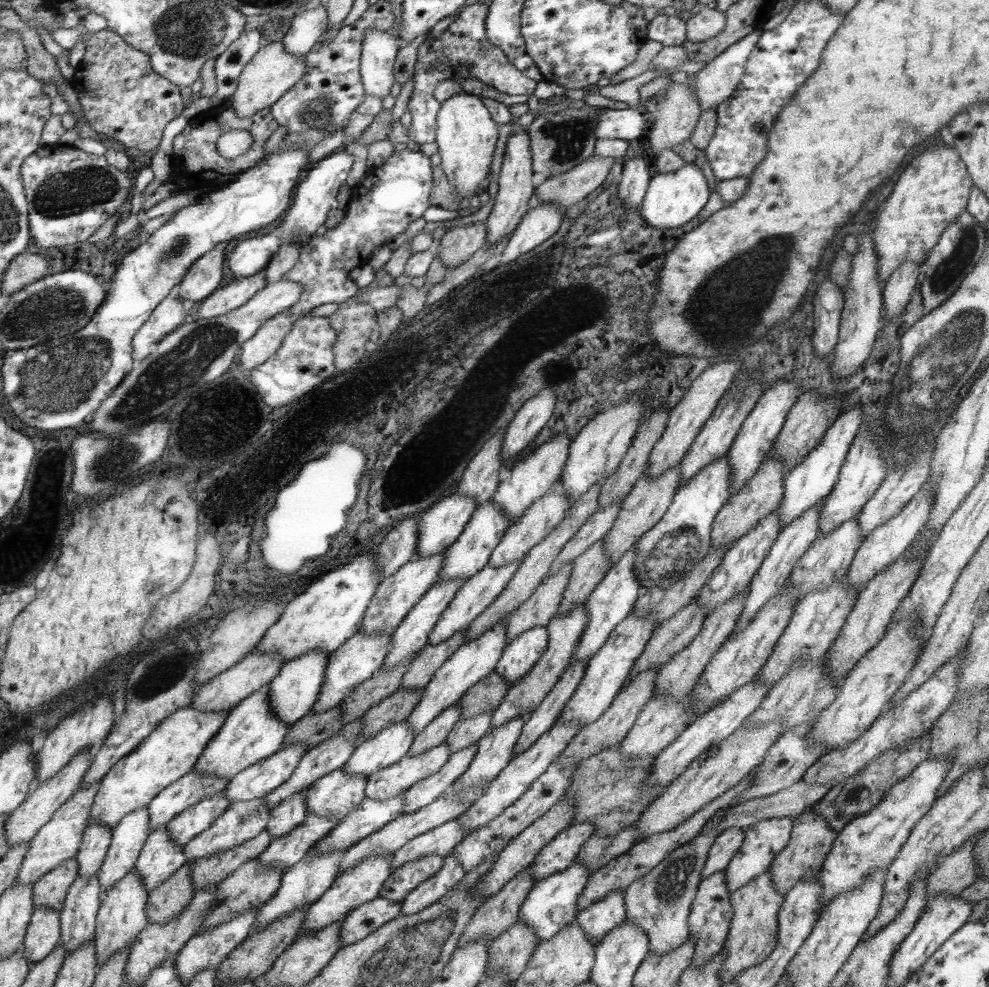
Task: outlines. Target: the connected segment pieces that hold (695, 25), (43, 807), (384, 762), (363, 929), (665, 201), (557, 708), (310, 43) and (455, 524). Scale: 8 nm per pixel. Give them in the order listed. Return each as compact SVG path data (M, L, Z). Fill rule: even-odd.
M709 7L697 9L684 16L687 28L687 40L702 42L721 34L726 26L725 12Z
M90 747L83 748L83 750L79 752L65 768L62 768L62 771L58 772L58 775L52 777L52 779L33 785L31 792L28 794L25 802L22 803L22 806L10 815L8 835L11 848L15 846L15 844L29 843L29 841L37 835L37 832L53 819L54 813L81 788L86 772L88 772L88 768L90 768L91 765L88 763L88 760L93 758L89 750Z
M404 719L361 741L343 767L346 773L369 778L404 759L410 752L416 736L409 723L408 719Z
M378 897L351 910L340 932L342 946L366 938L371 932L401 915L401 902Z
M686 163L676 172L653 173L639 212L646 216L646 220L650 220L650 226L654 228L678 228L698 216L698 212L708 202L708 196L710 188L704 174L696 165Z
M588 661L568 664L566 671L560 677L560 681L550 688L550 693L544 697L540 706L532 712L524 723L522 732L513 748L515 754L522 754L556 724L564 706L569 699L572 699L574 692L584 679Z
M325 4L310 10L299 10L288 32L282 38L286 51L294 56L305 56L313 50L327 29L329 17Z
M453 493L450 497L442 498L435 502L430 508L420 514L418 518L418 542L417 557L430 556L436 552L443 552L446 548L452 546L460 538L466 524L473 518L473 512L476 510L477 500L473 496L462 496L461 493Z

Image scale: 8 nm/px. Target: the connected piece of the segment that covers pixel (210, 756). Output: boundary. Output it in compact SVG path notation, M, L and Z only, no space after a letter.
M270 684L262 687L261 691L251 695L249 699L242 700L242 703L230 710L229 718L197 760L196 773L232 779L252 764L260 763L281 749L281 744L288 736L290 724L282 721L282 718L274 713L273 706L270 706L269 687Z

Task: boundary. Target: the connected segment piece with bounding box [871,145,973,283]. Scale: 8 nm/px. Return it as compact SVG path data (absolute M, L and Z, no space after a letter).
M938 146L922 156L914 158L912 164L900 174L898 188L884 202L884 210L876 216L872 238L878 255L877 275L886 283L897 266L911 260L922 266L928 252L937 245L939 236L946 227L967 210L973 181L956 149Z

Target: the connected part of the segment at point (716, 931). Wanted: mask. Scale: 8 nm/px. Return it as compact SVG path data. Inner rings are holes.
M725 870L701 879L701 884L697 888L697 894L693 900L692 914L688 920L691 931L689 939L696 944L696 954L693 956L691 963L692 968L706 963L707 960L717 955L726 946L731 920L734 915L733 902L730 900L731 896Z

